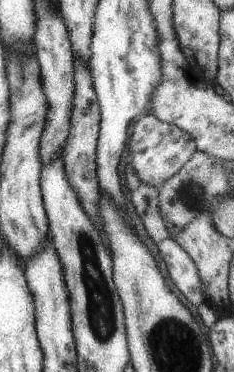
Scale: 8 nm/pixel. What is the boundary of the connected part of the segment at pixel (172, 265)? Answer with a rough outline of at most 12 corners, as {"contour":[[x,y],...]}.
{"contour":[[173,238],[156,243],[167,275],[197,307],[204,301],[193,260]]}

